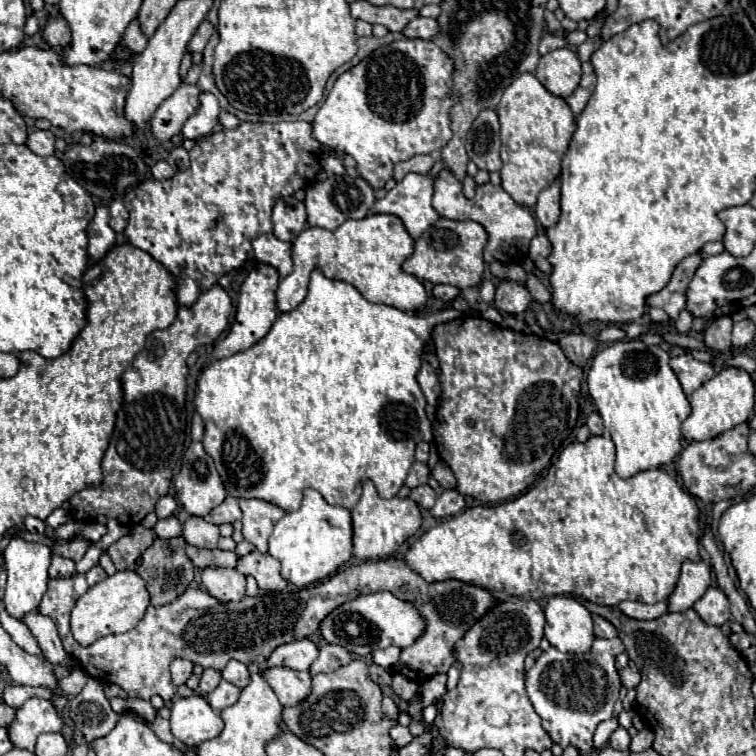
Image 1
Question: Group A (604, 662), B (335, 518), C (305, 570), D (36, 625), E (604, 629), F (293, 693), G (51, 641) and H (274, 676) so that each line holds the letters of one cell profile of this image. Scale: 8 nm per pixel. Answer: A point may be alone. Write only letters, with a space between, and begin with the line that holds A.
A
B C
D G
E
F H

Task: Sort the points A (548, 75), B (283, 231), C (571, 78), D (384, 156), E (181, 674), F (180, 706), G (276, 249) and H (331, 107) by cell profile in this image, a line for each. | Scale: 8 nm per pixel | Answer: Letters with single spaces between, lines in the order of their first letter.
A C
B
D H
E
F
G

